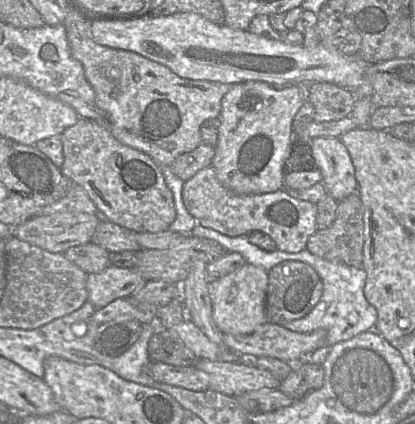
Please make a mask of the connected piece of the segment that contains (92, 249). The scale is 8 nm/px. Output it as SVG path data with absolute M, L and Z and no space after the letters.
M92 242L71 247L63 254L87 274L100 273L110 266L110 252Z

